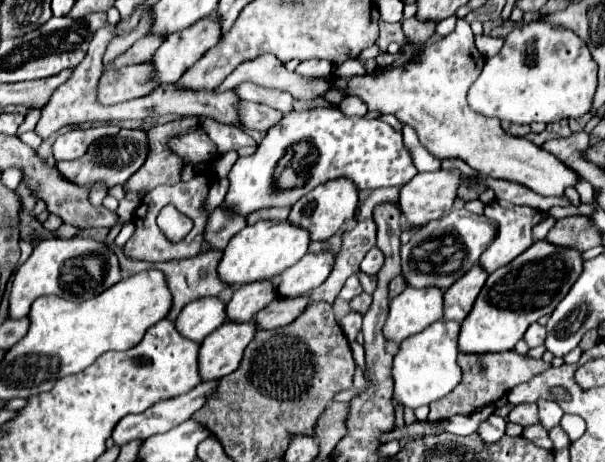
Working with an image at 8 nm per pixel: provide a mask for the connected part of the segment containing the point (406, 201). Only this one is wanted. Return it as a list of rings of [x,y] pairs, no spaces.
[[[436,170],[418,174],[400,190],[398,208],[410,224],[424,226],[450,212],[460,186],[458,170]]]

